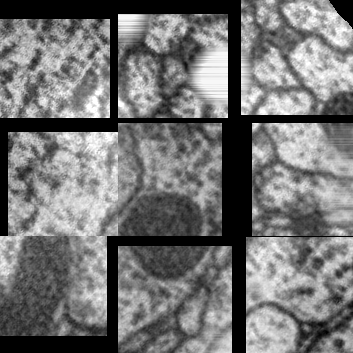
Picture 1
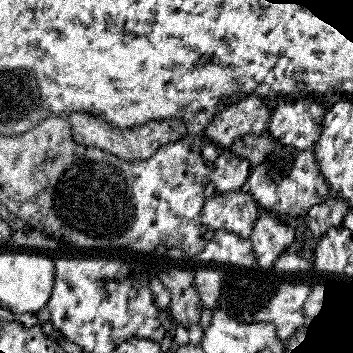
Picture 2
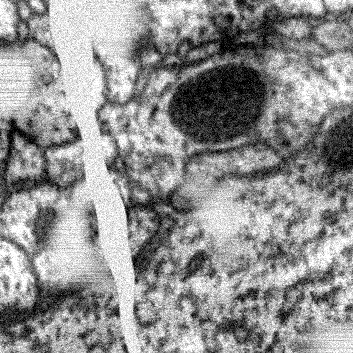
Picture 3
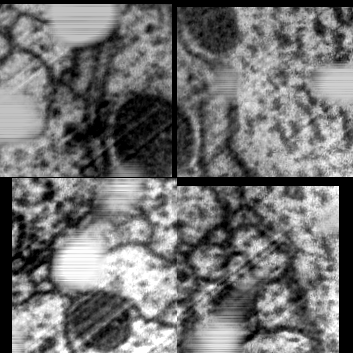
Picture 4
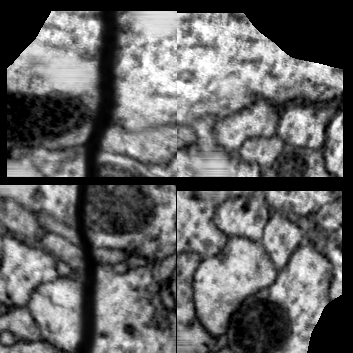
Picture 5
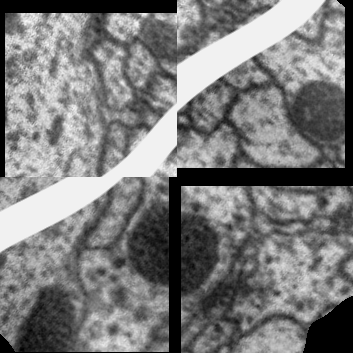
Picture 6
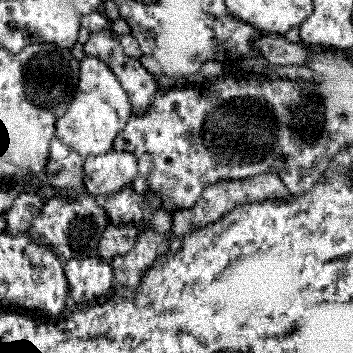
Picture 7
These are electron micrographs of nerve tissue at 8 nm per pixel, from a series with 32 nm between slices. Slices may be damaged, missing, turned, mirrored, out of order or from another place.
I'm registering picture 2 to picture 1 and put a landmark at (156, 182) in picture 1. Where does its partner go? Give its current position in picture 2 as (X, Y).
(140, 178)

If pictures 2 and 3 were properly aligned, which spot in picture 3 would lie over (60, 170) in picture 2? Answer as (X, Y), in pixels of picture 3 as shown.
(265, 110)

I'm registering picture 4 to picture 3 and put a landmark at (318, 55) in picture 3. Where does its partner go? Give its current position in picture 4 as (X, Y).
(119, 36)

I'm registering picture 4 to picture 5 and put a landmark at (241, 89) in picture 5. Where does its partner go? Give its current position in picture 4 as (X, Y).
(293, 238)

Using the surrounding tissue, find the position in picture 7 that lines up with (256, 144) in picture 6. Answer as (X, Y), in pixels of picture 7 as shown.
(114, 112)

